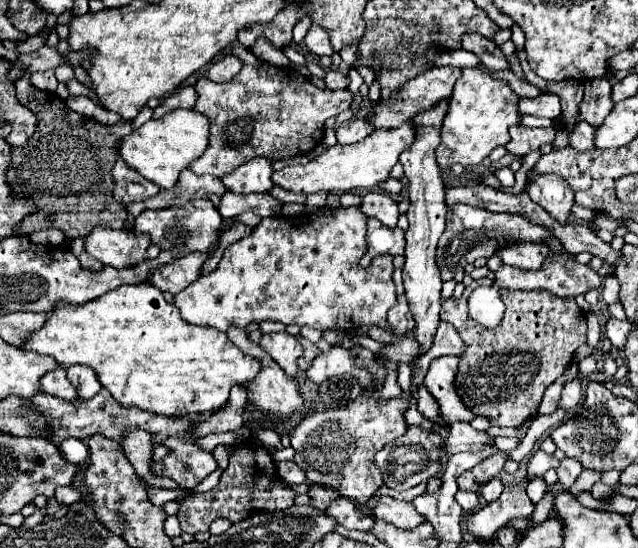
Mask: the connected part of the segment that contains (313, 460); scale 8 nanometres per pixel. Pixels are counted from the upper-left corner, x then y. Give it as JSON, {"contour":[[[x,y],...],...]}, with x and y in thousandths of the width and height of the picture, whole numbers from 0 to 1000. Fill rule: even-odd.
{"contour":[[[630,714],[627,724],[614,728],[564,724],[539,743],[489,750],[473,761],[455,794],[455,812],[464,823],[461,845],[480,859],[480,874],[486,881],[511,892],[530,892],[536,907],[574,918],[602,885],[596,856],[586,852],[586,827],[618,797],[636,790],[639,776],[633,754],[639,743],[643,717]]]}

